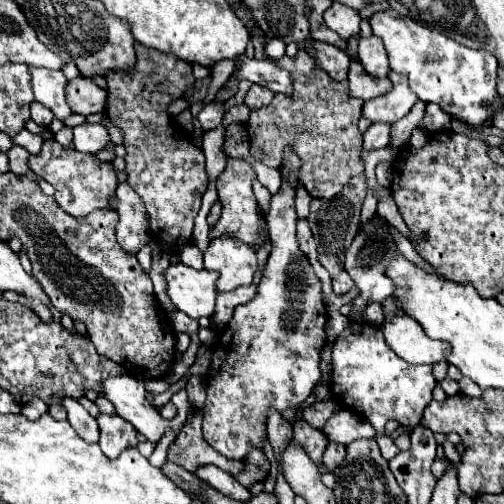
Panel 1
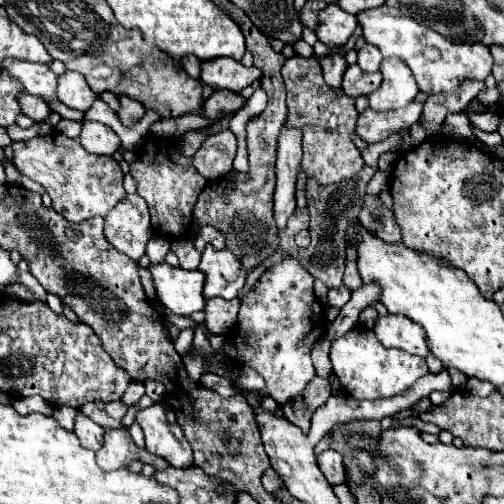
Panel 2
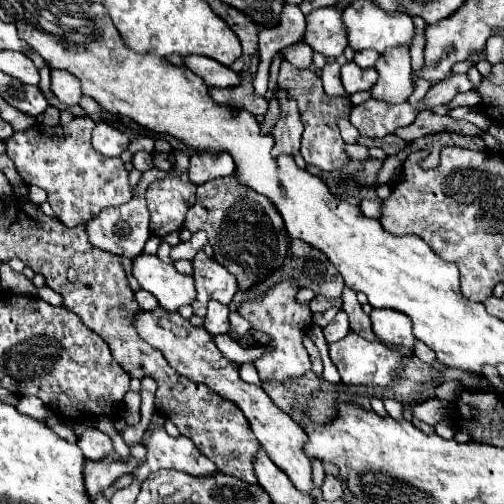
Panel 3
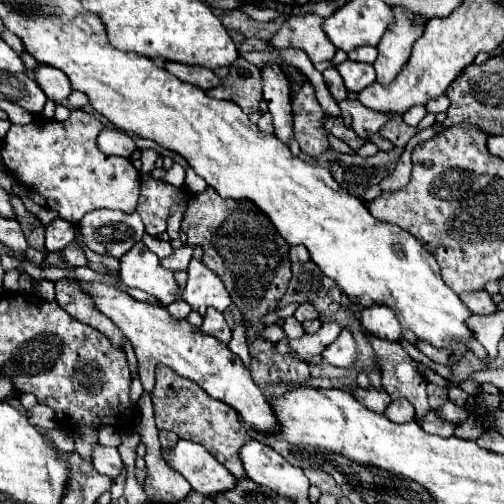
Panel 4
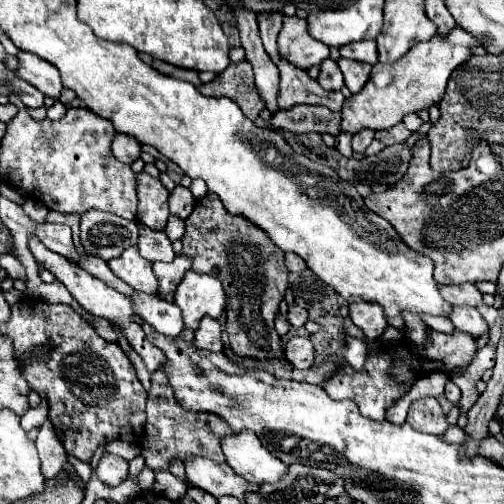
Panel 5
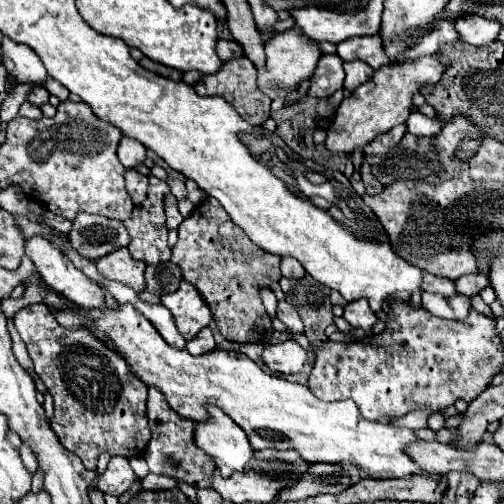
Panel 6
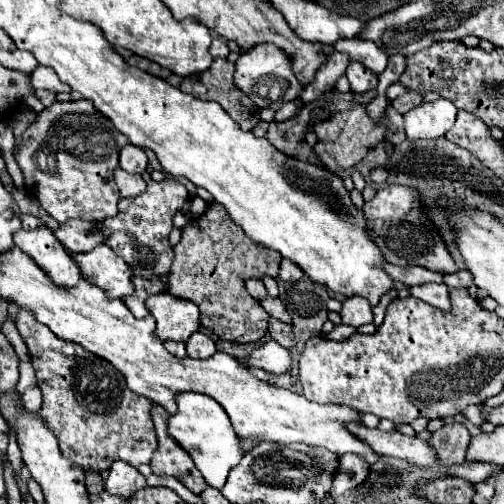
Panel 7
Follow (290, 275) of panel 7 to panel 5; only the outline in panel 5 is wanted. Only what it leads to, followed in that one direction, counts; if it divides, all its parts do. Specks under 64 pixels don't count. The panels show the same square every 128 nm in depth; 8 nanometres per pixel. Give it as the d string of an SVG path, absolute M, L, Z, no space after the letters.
M288 252L286 254L286 268L290 272L302 272L302 270L306 270L306 264L304 264L304 260L300 256L296 256L294 252Z

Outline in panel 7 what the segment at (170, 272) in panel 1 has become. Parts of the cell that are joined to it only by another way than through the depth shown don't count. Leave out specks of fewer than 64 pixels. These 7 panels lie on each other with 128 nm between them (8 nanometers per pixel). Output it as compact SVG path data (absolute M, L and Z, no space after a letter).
M106 244L86 254L74 254L72 258L80 264L80 270L86 274L88 282L100 286L110 296L124 298L134 292L132 268L128 268L128 264Z

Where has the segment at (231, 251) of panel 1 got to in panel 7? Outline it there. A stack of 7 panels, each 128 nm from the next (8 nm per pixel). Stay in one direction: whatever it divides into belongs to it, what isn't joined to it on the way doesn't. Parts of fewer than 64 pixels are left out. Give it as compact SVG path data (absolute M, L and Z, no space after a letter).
M170 292L148 296L146 306L156 318L156 336L160 340L186 342L200 328L200 310L190 300L180 300Z

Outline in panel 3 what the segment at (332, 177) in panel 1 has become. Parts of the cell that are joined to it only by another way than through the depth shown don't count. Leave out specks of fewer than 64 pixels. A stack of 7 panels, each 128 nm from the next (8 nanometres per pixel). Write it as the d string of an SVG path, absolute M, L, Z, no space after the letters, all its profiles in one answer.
M286 60L280 66L278 74L278 88L288 92L290 98L298 102L300 108L300 118L304 124L304 134L301 138L300 154L306 160L306 164L312 164L320 168L322 172L332 172L336 168L344 168L352 158L346 154L346 142L340 136L338 130L338 120L348 118L352 112L352 102L350 96L328 96L322 88L322 80L314 70L300 70Z

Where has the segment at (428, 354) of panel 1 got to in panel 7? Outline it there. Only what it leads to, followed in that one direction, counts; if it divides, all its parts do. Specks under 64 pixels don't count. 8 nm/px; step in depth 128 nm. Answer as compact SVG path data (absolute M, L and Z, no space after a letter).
M350 296L342 302L342 322L350 324L354 328L362 326L362 324L370 324L372 322L372 308L368 304L368 300L364 300L362 296Z

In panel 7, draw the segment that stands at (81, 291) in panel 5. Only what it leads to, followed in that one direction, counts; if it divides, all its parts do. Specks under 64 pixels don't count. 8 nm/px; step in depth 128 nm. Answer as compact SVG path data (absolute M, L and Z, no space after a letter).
M48 228L34 232L16 232L14 244L24 254L28 254L54 280L54 284L70 290L80 282L80 268L76 262L72 262L66 248L54 238Z

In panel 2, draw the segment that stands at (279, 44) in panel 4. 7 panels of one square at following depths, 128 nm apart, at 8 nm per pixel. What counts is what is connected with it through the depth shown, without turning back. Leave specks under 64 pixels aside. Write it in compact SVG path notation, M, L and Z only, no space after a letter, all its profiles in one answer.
M328 4L320 14L318 14L318 30L316 36L320 42L324 42L330 48L336 48L340 44L346 44L348 38L356 30L356 16L344 12L338 4Z

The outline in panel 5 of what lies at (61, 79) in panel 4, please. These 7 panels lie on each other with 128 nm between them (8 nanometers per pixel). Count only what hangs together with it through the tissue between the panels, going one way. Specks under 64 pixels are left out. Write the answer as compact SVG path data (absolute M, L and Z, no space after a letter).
M20 52L18 54L18 70L16 74L30 82L32 86L36 86L44 96L50 96L54 100L60 98L60 92L64 90L64 84L60 80L60 74L56 72L56 68L44 60L40 60L38 56L32 56L28 52Z

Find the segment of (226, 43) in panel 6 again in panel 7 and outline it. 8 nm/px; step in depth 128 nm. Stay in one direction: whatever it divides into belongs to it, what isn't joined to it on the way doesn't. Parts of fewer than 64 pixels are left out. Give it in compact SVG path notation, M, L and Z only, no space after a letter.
M214 38L214 40L212 40L212 46L210 46L210 54L212 54L214 58L226 58L226 56L230 54L226 40L222 40L222 38Z

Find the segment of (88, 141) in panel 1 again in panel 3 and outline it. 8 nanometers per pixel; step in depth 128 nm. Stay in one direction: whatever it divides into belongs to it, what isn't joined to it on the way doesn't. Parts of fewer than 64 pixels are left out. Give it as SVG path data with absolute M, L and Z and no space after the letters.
M96 122L92 132L92 148L104 156L120 156L128 148L130 140L106 122Z

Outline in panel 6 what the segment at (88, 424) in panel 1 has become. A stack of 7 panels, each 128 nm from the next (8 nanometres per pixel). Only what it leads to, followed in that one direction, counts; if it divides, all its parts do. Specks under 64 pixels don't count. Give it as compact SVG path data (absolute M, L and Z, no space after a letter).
M114 456L110 460L108 468L104 470L104 474L98 474L98 488L106 494L120 496L124 490L130 488L134 478L136 478L136 474L132 472L128 460L122 456Z

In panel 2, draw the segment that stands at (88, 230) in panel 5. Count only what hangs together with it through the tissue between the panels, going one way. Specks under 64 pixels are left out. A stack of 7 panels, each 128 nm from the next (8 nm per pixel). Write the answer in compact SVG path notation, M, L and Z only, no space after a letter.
M126 194L126 198L120 200L120 204L116 204L104 220L104 234L110 244L138 262L152 236L148 204L144 204L138 194Z

